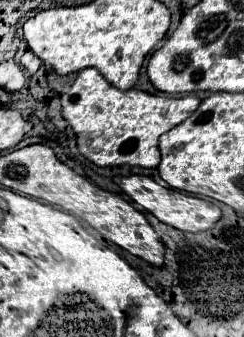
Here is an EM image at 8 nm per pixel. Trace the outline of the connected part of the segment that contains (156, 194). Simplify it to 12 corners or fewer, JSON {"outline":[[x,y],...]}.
{"outline":[[123,177],[120,188],[160,222],[184,232],[220,220],[214,202],[160,186]]}

